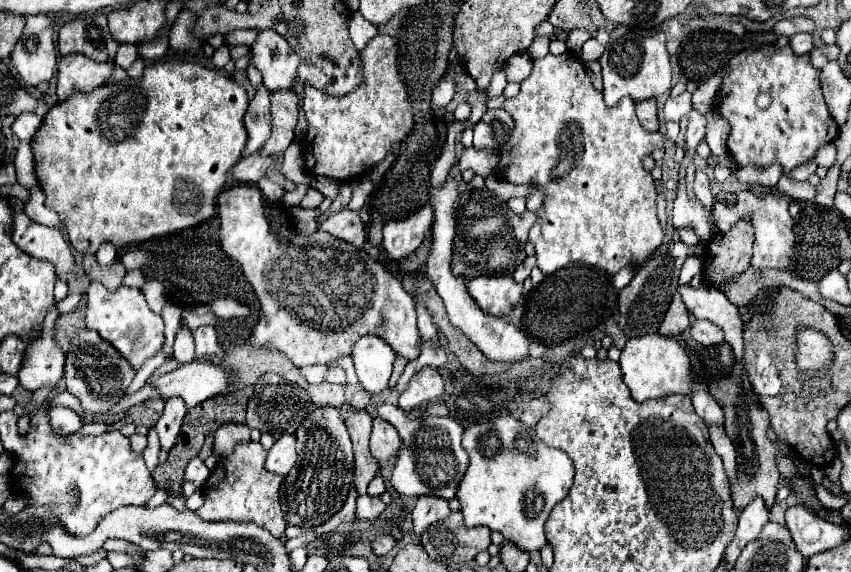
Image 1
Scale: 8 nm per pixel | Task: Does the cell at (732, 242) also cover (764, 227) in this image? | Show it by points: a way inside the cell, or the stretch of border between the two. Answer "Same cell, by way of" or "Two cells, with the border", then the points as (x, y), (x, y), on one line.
Two cells, with the border (720, 232), (727, 234), (731, 232), (731, 229), (735, 228), (737, 223), (743, 221), (747, 221), (747, 223), (754, 227), (754, 245), (750, 268)

